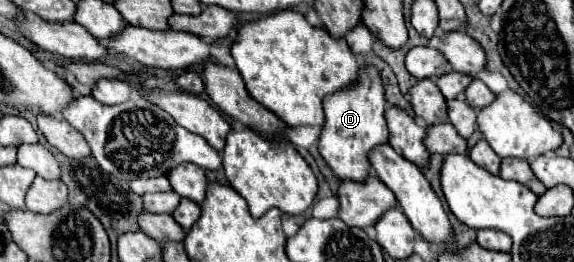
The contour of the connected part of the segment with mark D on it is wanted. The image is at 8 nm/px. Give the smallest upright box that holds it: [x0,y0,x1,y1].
[319,66,389,182]

